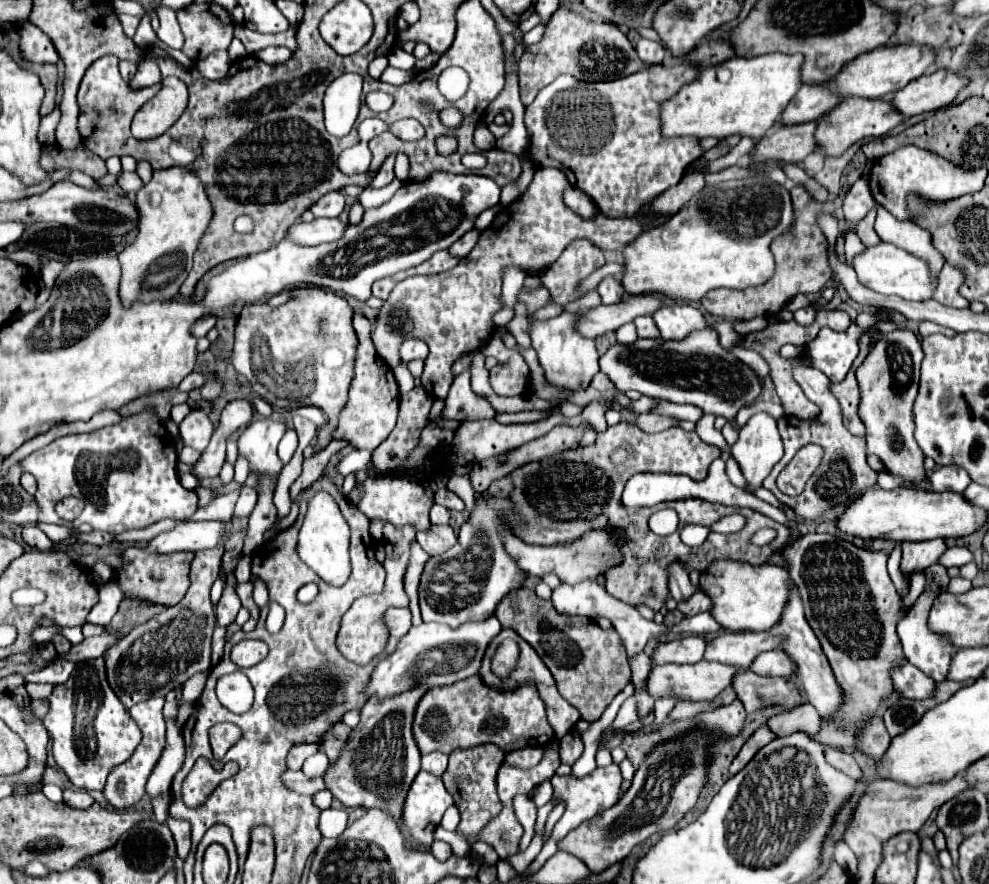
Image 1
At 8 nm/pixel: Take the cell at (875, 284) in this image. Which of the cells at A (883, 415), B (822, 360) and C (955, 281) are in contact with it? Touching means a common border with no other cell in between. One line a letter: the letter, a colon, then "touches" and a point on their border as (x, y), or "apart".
A: apart
B: apart
C: touches (936, 287)

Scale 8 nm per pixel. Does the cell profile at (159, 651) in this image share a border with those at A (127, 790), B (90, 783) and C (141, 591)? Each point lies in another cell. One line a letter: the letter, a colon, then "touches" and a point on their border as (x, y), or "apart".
A: touches (146, 699)
B: touches (111, 686)
C: touches (186, 591)

